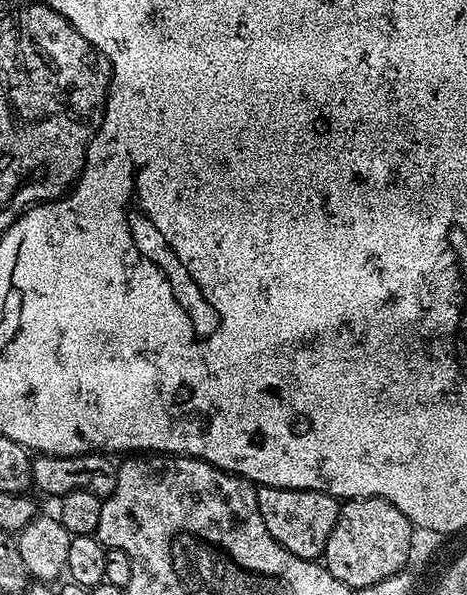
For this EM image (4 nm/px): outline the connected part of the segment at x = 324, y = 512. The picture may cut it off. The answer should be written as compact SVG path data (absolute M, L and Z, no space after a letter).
M259 487L257 490L257 509L261 509L261 521L265 521L265 529L269 529L269 537L277 541L289 553L302 559L318 560L322 556L325 545L329 541L329 533L333 533L333 525L337 525L337 517L341 503L334 495L326 491L302 491L301 489L285 489L284 487Z

